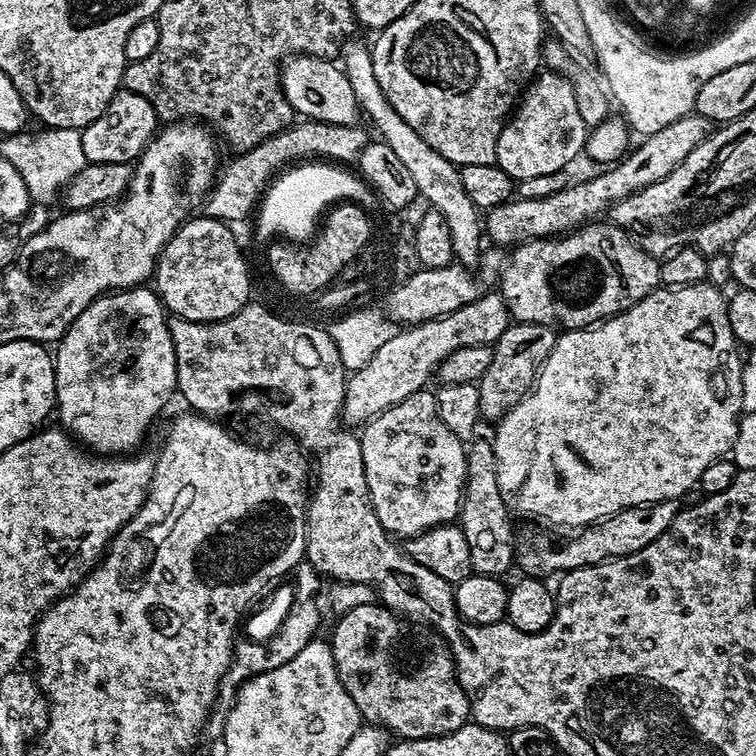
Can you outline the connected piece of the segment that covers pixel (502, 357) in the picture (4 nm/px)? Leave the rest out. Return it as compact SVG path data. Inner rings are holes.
M509 323L508 328L491 345L493 358L489 368L478 381L480 389L480 414L485 421L498 422L519 402L523 396L532 391L536 382L536 373L541 364L546 362L552 347L556 345L558 332L551 324Z

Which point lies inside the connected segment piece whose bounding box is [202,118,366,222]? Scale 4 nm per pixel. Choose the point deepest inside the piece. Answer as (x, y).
(239, 185)

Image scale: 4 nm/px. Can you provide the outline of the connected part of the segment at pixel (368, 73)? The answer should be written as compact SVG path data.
M355 40L345 41L342 51L339 53L338 60L346 74L346 82L350 82L350 87L354 90L354 98L357 107L365 117L372 119L374 127L380 131L379 139L390 150L394 150L394 155L403 162L408 168L410 175L414 178L414 186L421 197L424 196L429 201L431 207L437 208L446 218L446 223L450 225L450 238L454 238L455 263L464 265L465 268L472 270L480 263L482 247L480 248L480 236L482 240L482 212L481 209L470 202L470 197L466 195L466 190L462 187L462 178L457 165L452 164L414 126L409 126L402 119L402 114L390 106L390 102L382 94L382 86L378 86L378 77L374 75L374 58L372 57L371 47L367 43L354 42Z

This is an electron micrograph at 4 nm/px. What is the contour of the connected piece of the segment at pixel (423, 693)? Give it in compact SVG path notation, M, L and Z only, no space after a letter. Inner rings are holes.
M379 602L354 606L339 619L330 635L334 662L342 686L346 686L350 698L354 698L354 706L358 706L361 717L369 725L383 728L400 740L421 740L445 736L469 723L468 696L456 677L452 650L439 635L419 636L414 629L407 628L412 626Z

